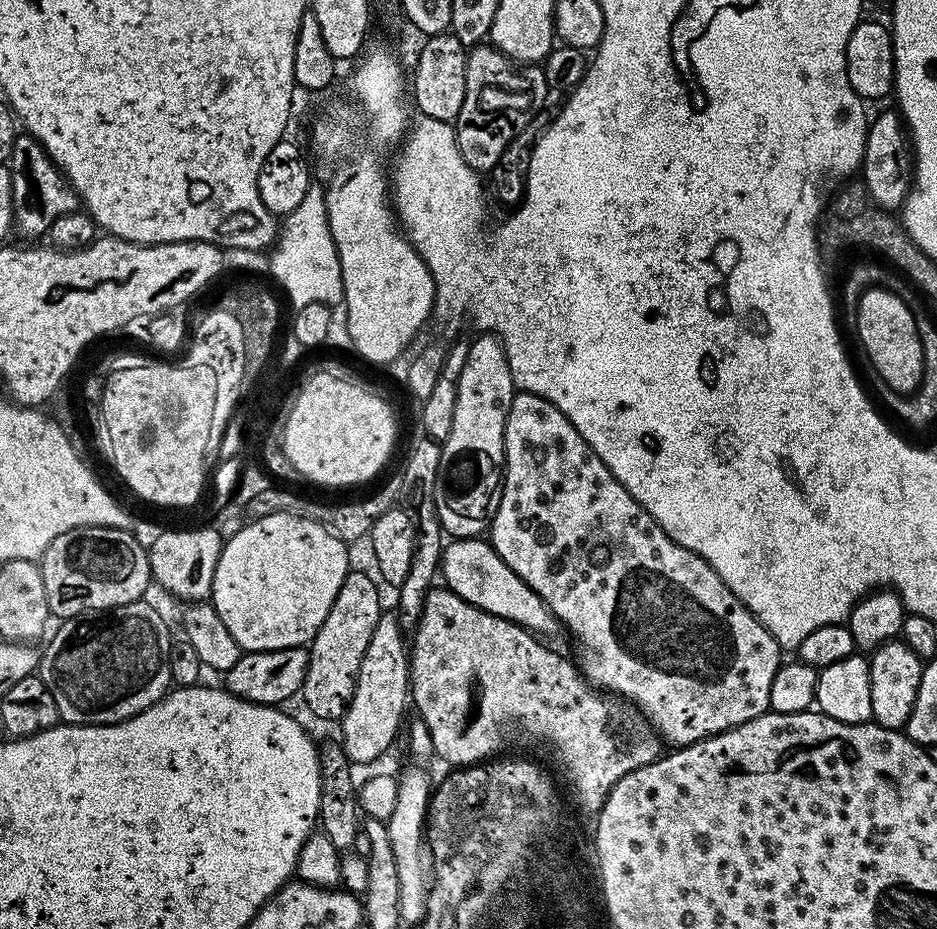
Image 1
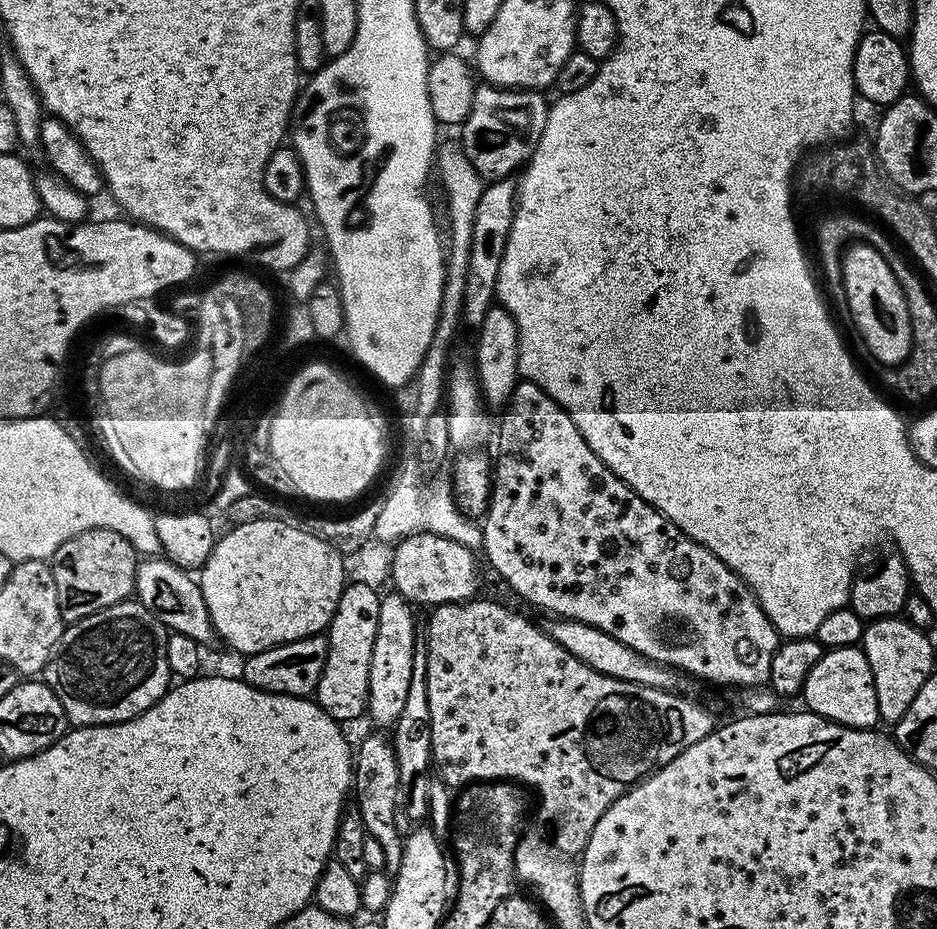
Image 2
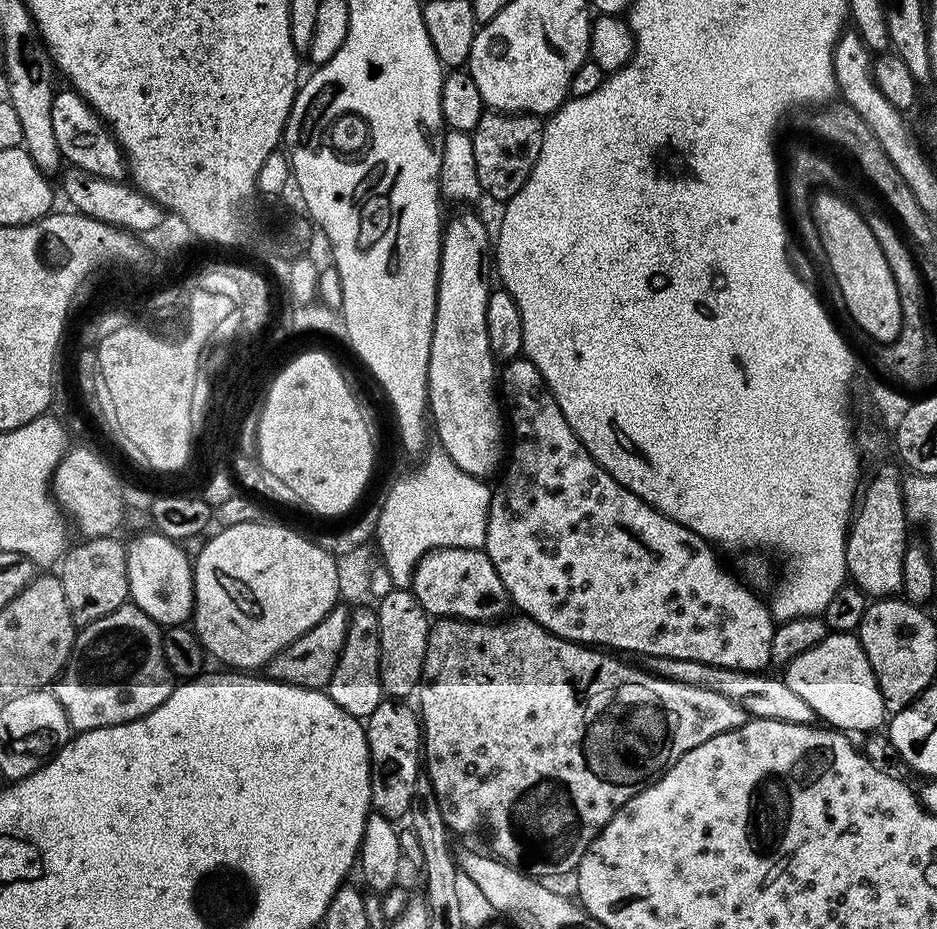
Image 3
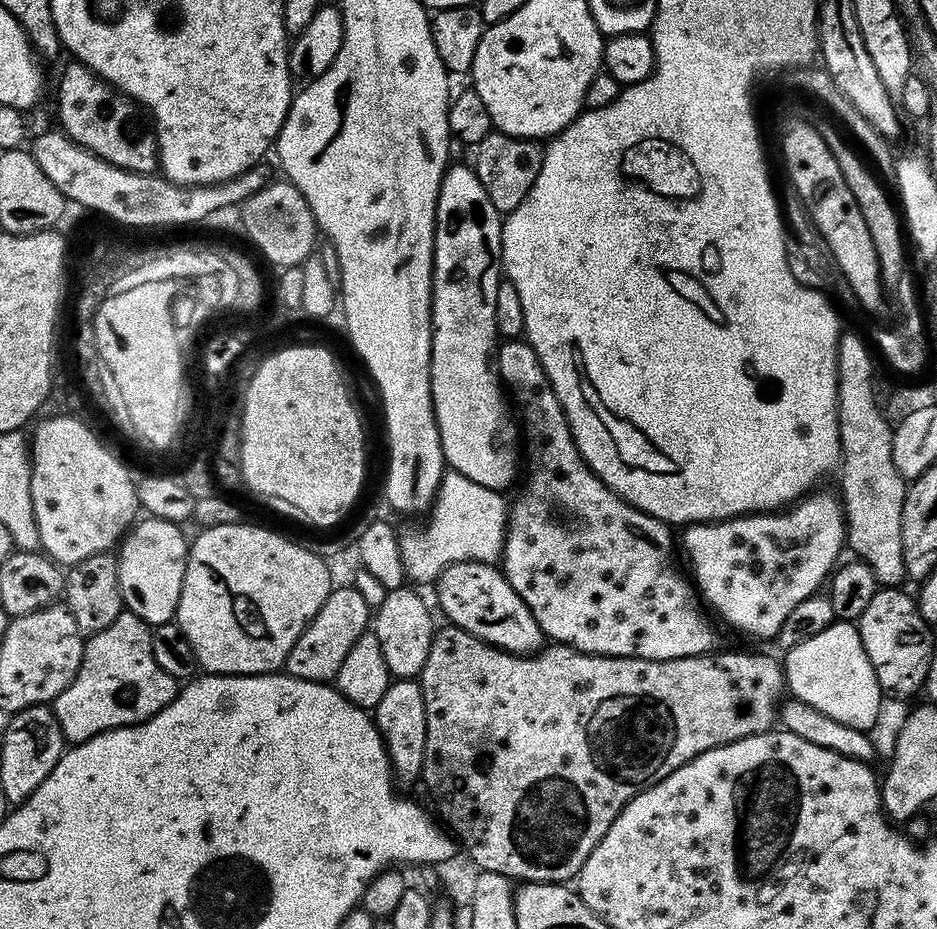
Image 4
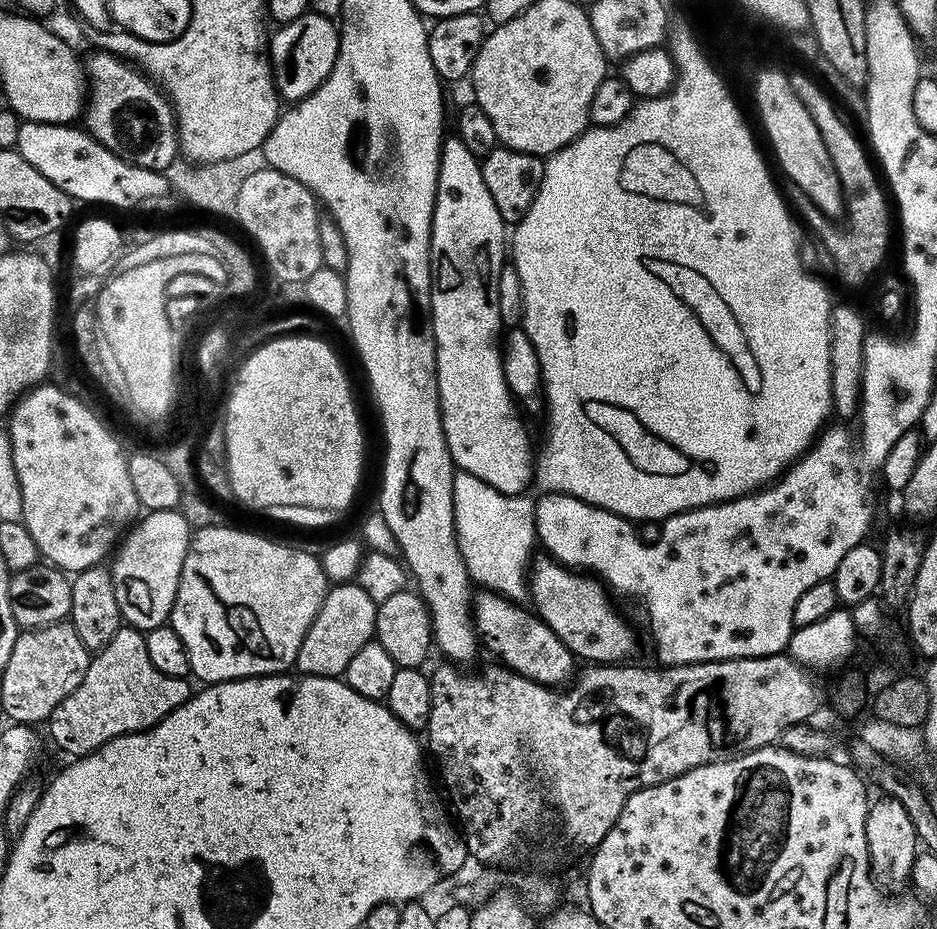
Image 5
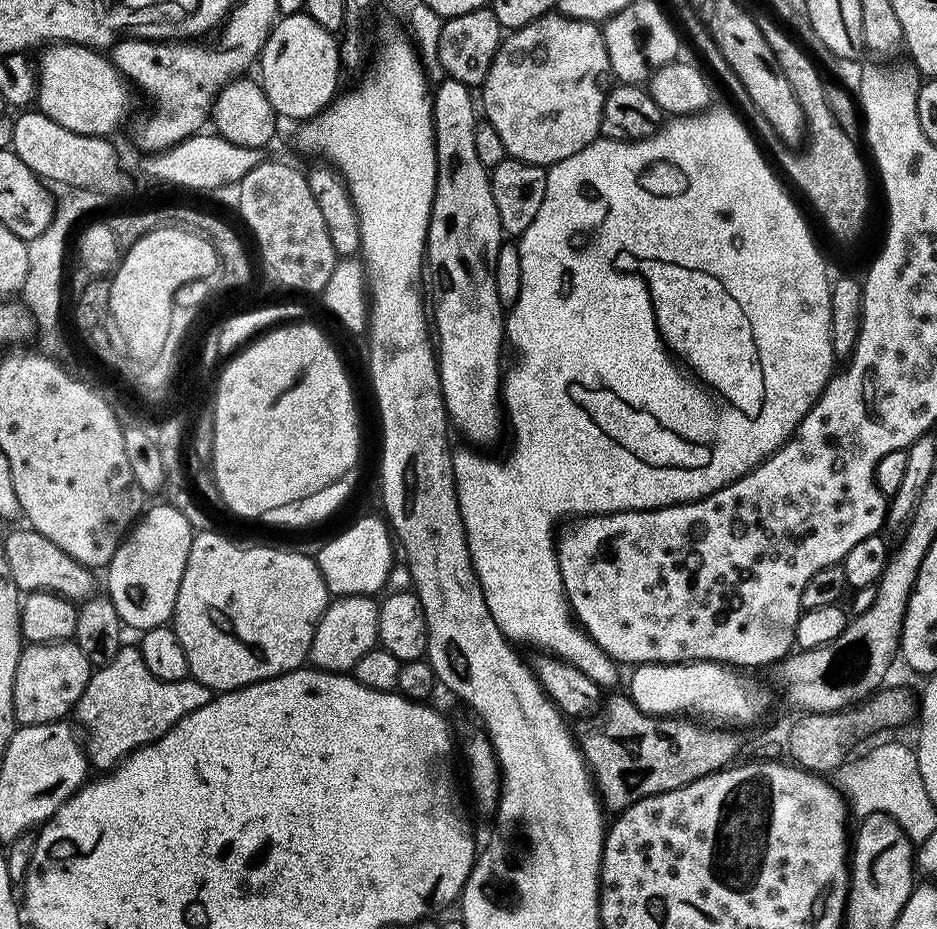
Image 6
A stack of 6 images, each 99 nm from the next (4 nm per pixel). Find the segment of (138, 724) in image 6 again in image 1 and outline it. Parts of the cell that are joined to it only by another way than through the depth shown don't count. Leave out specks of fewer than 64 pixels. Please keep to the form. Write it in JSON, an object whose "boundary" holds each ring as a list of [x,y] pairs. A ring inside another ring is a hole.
{"boundary":[[[141,598],[117,608],[103,608],[98,613],[85,615],[83,618],[75,621],[76,629],[69,636],[66,629],[60,628],[53,634],[52,641],[45,648],[42,648],[38,675],[46,686],[46,690],[50,690],[50,694],[54,694],[54,706],[58,706],[58,714],[63,723],[117,724],[118,722],[129,720],[138,714],[142,714],[147,708],[154,706],[173,687],[172,675],[170,674],[170,646],[172,645],[174,636],[173,633],[168,633],[168,624],[160,617],[159,610],[154,605],[147,604],[146,601],[147,599]]]}

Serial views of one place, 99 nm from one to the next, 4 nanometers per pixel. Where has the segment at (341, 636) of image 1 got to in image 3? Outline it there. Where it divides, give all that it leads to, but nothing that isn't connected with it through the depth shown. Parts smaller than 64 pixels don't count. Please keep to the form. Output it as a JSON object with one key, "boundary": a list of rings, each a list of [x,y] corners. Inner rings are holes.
{"boundary":[[[357,607],[348,617],[346,642],[342,646],[342,654],[338,658],[338,666],[334,666],[334,674],[326,689],[328,697],[346,714],[357,718],[366,718],[378,710],[378,706],[386,699],[386,693],[380,681],[380,635],[378,634],[378,618],[375,607]]]}

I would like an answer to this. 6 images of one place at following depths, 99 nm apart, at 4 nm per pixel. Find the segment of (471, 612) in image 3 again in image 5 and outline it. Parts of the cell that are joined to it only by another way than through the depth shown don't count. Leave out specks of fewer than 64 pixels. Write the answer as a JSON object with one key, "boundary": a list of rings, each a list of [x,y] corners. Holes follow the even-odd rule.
{"boundary":[[[491,590],[479,591],[473,597],[473,624],[479,641],[500,658],[499,661],[505,667],[511,668],[520,676],[548,687],[567,685],[570,677],[577,671],[577,657],[573,656],[562,638],[558,638],[558,634],[554,634],[541,618],[533,611],[520,607],[519,603]]]}

